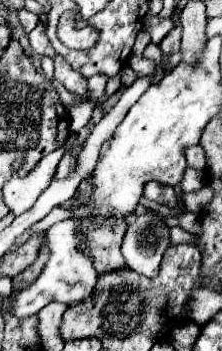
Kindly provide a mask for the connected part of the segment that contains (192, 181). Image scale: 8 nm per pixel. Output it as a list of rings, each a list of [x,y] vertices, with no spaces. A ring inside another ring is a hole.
[[[187,169],[185,175],[183,175],[183,181],[181,181],[181,187],[185,193],[191,193],[191,191],[199,191],[203,187],[203,171],[195,171],[195,169]]]

